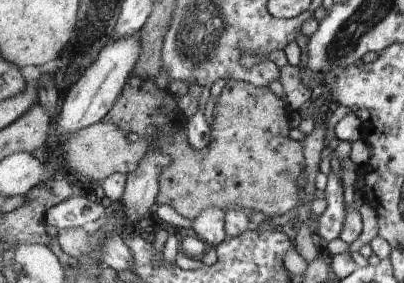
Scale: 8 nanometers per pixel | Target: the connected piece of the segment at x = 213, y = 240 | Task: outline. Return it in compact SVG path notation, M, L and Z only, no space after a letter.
M224 208L206 209L193 220L193 229L206 244L218 246L229 236L226 232L226 217L227 210Z

